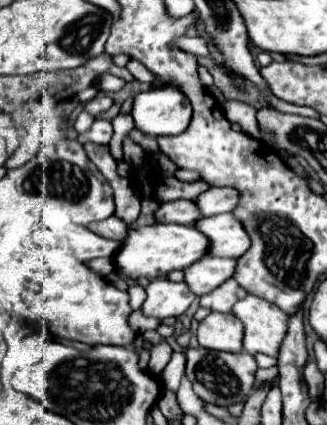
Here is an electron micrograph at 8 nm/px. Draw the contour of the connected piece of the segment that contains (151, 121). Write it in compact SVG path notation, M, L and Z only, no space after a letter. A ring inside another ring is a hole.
M160 85L134 97L132 117L144 135L178 135L188 127L192 107L178 87Z

